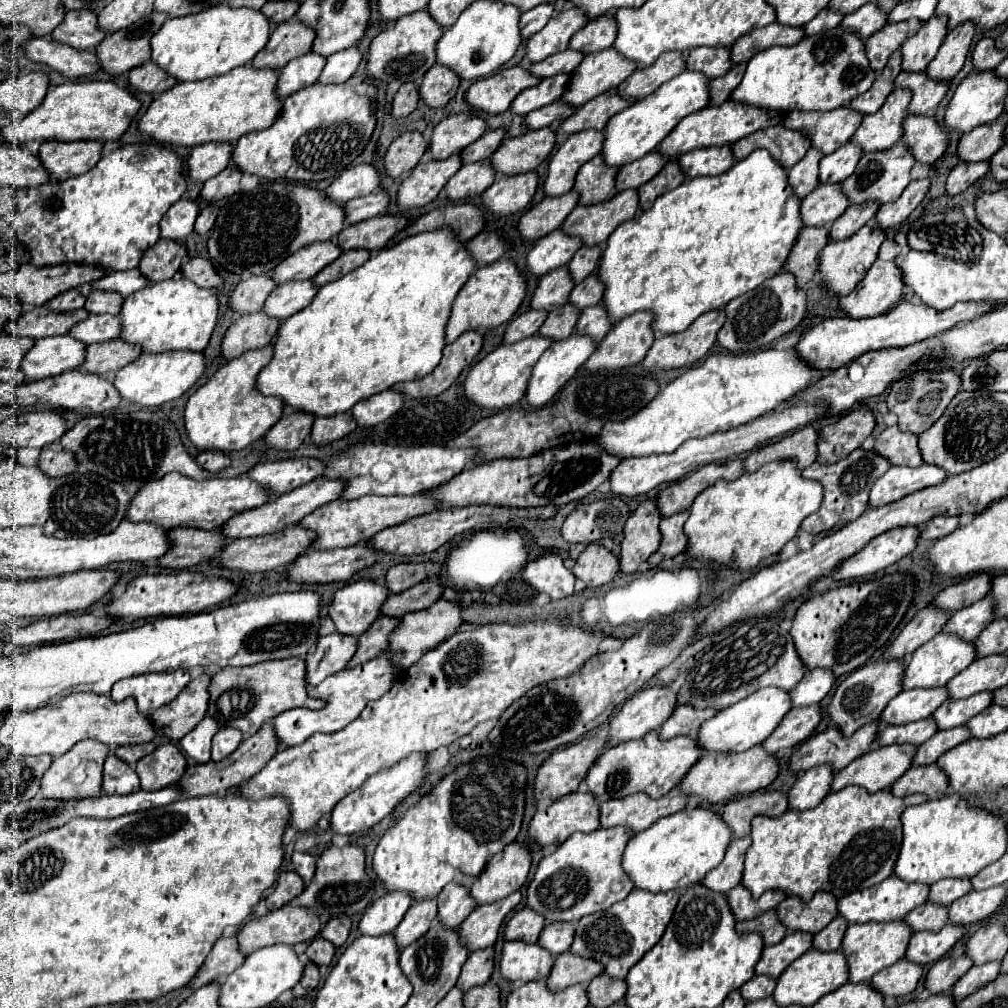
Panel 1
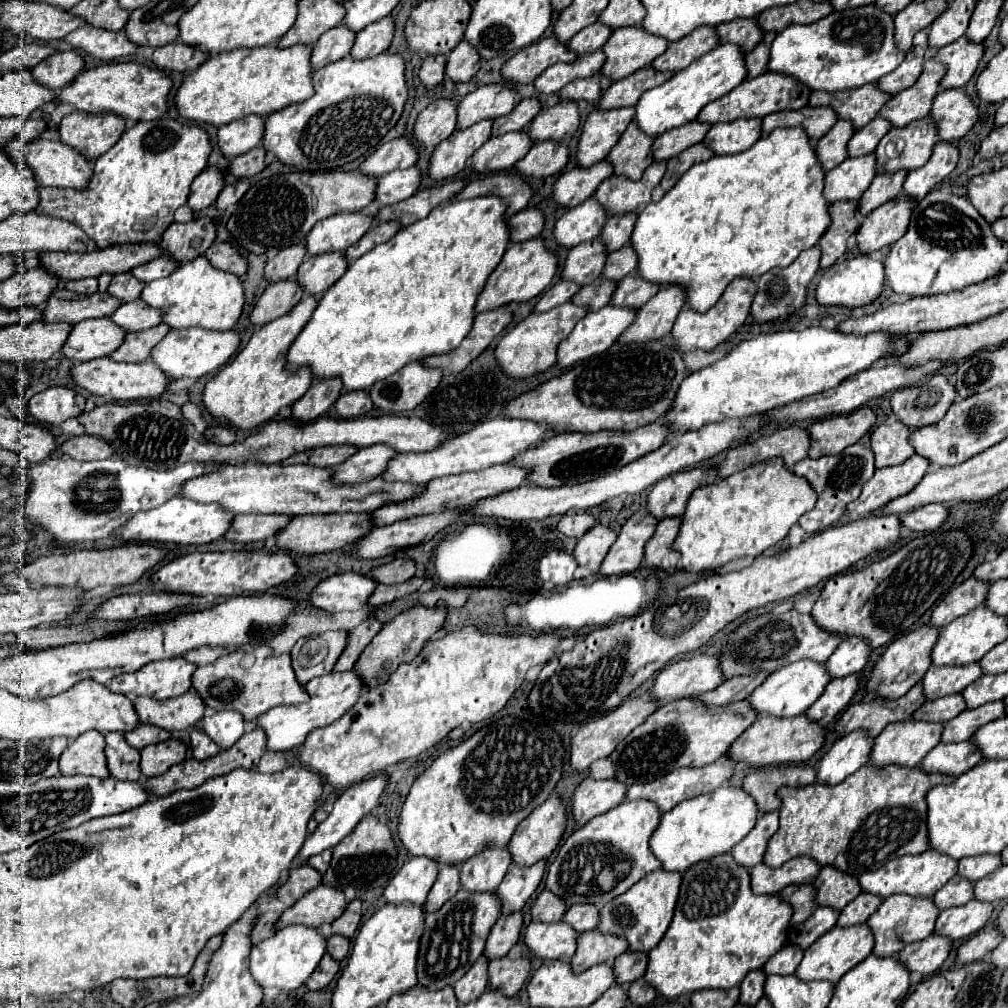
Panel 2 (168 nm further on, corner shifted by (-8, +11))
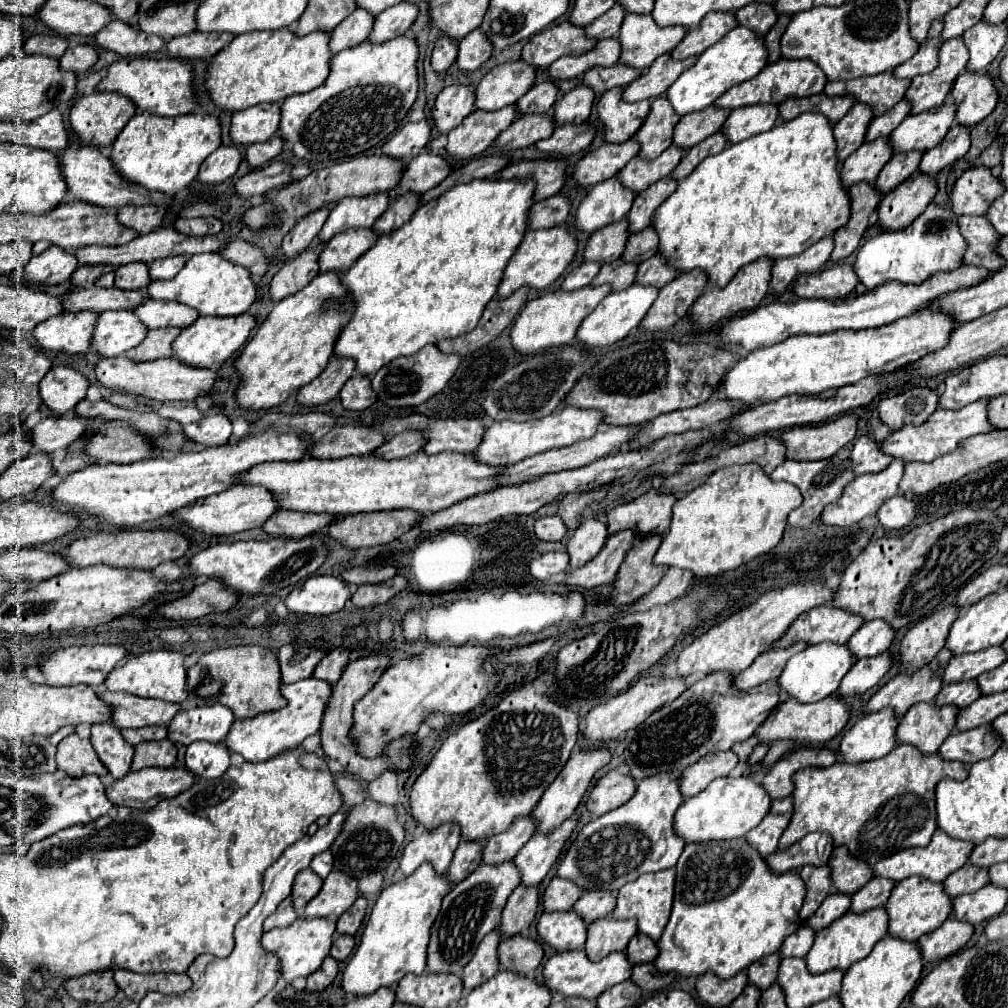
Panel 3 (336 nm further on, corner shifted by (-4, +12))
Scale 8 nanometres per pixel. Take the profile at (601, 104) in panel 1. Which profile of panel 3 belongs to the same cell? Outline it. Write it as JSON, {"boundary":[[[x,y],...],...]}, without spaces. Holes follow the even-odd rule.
{"boundary":[[[661,55],[655,59],[651,67],[643,71],[639,79],[629,83],[623,89],[623,101],[633,103],[633,101],[643,101],[643,99],[655,99],[665,93],[665,89],[685,71],[689,69],[697,59],[683,59],[683,61],[673,61],[669,55]]]}

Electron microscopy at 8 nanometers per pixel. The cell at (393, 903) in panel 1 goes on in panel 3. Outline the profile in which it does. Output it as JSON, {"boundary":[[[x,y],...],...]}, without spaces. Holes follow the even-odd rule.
{"boundary":[[[443,825],[439,833],[423,833],[403,849],[399,873],[409,877],[421,863],[431,863],[433,869],[443,875],[453,859],[459,839],[459,829],[455,829],[455,825]]]}

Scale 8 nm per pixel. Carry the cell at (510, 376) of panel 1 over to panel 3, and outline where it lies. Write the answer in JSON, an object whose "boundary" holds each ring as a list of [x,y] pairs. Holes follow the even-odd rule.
{"boundary":[[[609,285],[601,287],[583,287],[573,293],[563,293],[563,291],[551,291],[543,297],[537,297],[533,301],[527,301],[523,311],[519,313],[517,321],[511,327],[511,345],[517,353],[531,357],[541,351],[547,351],[551,347],[565,347],[573,345],[575,341],[575,331],[579,323],[599,305],[599,301],[609,293]]]}

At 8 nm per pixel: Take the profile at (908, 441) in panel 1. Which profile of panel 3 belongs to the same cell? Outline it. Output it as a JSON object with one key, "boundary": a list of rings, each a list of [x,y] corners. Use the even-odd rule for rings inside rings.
{"boundary":[[[869,435],[859,437],[855,441],[855,447],[851,451],[851,459],[853,459],[853,467],[855,467],[857,475],[879,473],[879,471],[883,471],[893,461],[893,457],[887,455],[881,449],[879,441],[869,437]]]}

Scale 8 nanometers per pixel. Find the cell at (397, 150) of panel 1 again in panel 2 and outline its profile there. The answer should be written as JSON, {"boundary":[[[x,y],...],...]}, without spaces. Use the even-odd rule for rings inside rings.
{"boundary":[[[435,100],[417,118],[415,142],[437,146],[457,128],[457,104],[453,100]]]}

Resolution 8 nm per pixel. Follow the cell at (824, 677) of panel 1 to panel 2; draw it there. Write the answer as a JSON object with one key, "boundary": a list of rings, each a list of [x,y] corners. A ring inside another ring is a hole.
{"boundary":[[[847,638],[839,644],[839,648],[835,650],[835,654],[825,662],[831,678],[841,678],[841,676],[847,676],[847,674],[853,674],[853,672],[861,672],[867,662],[869,662],[869,654],[871,654],[871,648],[867,646],[867,638]]]}

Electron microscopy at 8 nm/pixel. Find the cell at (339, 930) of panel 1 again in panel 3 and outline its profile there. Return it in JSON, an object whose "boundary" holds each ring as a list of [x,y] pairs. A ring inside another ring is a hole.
{"boundary":[[[357,897],[357,901],[339,917],[337,921],[337,933],[347,933],[347,935],[355,935],[363,917],[365,917],[365,907],[367,901],[365,897]]]}

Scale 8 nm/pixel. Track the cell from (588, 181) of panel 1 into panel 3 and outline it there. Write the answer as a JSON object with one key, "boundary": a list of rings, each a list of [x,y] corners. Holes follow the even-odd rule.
{"boundary":[[[657,97],[651,101],[651,111],[639,131],[631,137],[641,145],[637,157],[645,161],[653,161],[659,157],[669,145],[671,145],[671,135],[673,127],[679,121],[675,113],[671,113],[671,105],[667,105],[665,97]]]}

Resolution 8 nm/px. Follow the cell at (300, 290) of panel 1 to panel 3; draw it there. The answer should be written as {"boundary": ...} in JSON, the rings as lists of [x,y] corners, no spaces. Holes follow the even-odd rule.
{"boundary":[[[371,229],[363,231],[347,231],[339,237],[333,237],[329,243],[325,243],[323,251],[319,253],[319,273],[335,271],[335,273],[345,273],[359,255],[363,255],[373,243],[375,243],[375,233]]]}

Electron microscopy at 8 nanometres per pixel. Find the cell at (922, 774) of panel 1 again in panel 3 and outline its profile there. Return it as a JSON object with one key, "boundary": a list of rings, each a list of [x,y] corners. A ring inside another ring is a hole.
{"boundary":[[[985,725],[969,731],[953,731],[943,741],[937,755],[945,761],[961,761],[973,765],[981,759],[989,759],[999,747],[1001,747],[1001,737],[991,729],[991,725]]]}

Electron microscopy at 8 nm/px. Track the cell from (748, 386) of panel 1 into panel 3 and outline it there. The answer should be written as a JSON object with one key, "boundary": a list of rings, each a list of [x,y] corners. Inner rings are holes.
{"boundary":[[[921,311],[875,329],[839,329],[823,335],[795,335],[787,341],[759,347],[739,359],[727,369],[723,381],[715,387],[715,393],[723,393],[723,399],[741,401],[747,407],[775,401],[785,395],[819,395],[827,389],[857,383],[867,375],[895,371],[905,363],[917,361],[945,345],[953,327],[955,323],[947,315]]]}

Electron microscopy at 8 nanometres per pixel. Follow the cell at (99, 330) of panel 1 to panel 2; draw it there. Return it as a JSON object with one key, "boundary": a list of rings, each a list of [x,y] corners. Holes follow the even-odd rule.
{"boundary":[[[133,300],[123,304],[115,314],[111,316],[113,322],[123,326],[125,330],[147,330],[151,326],[157,326],[163,322],[163,310],[155,310],[147,306],[143,300]]]}

